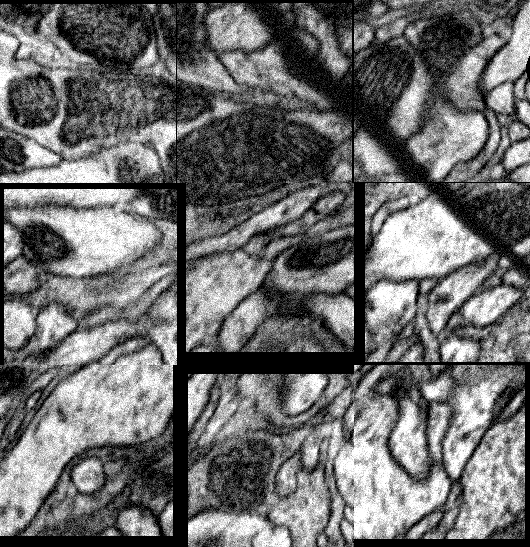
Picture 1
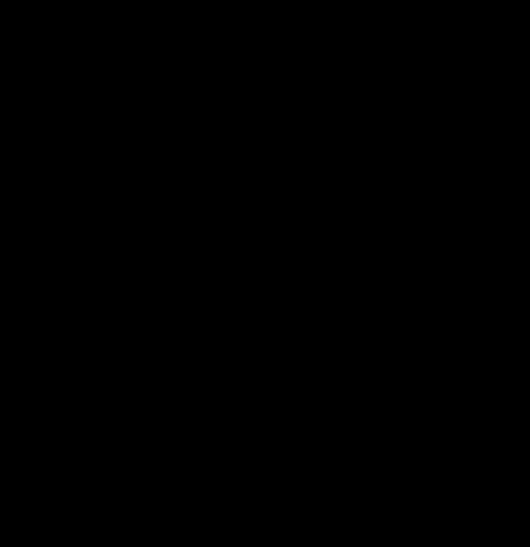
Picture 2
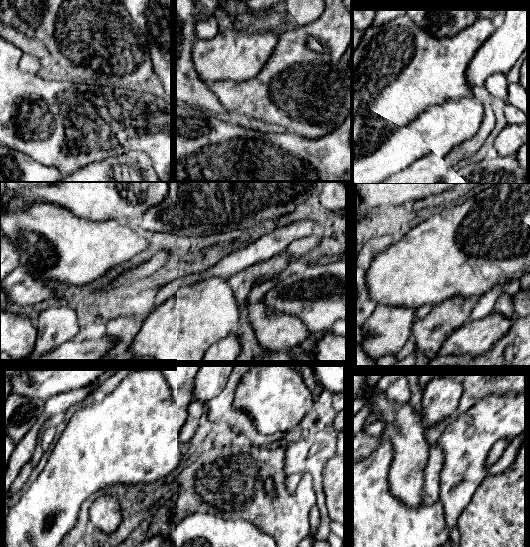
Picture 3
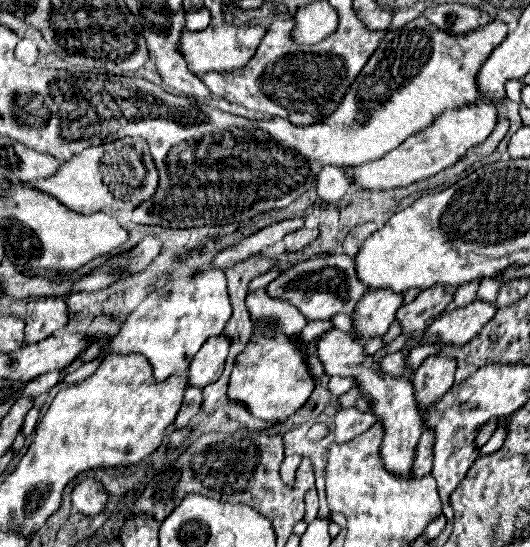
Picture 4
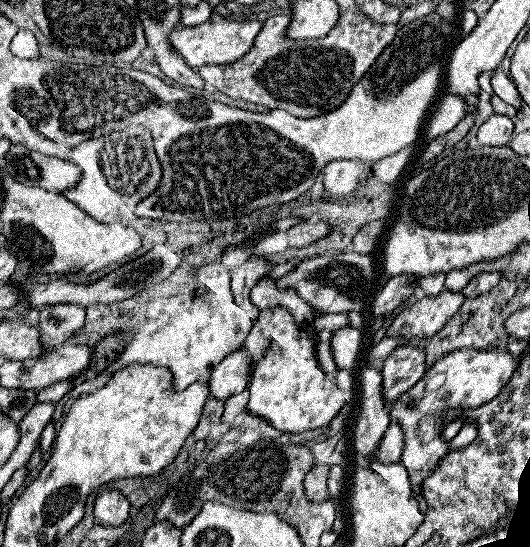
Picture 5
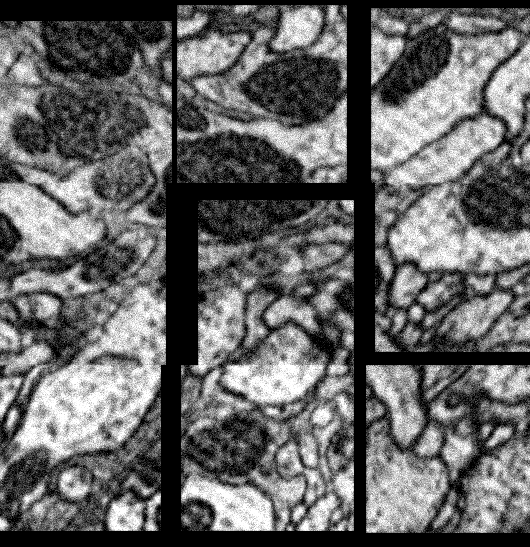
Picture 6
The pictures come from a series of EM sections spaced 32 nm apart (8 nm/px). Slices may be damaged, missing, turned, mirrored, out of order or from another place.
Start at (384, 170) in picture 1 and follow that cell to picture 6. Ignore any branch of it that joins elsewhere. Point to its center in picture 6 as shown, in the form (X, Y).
(439, 164)

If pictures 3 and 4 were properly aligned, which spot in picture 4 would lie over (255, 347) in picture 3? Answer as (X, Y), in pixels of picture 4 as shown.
(251, 340)

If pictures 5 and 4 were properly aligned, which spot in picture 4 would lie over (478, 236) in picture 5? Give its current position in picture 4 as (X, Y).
(507, 247)

